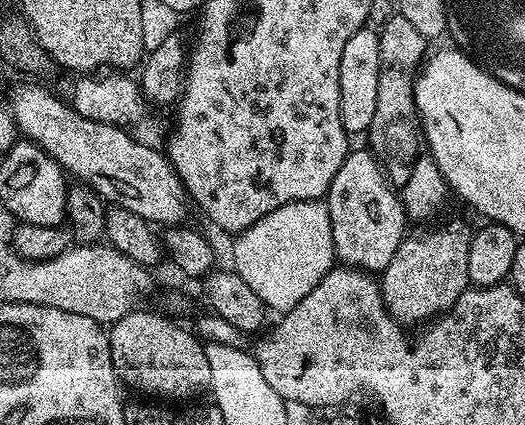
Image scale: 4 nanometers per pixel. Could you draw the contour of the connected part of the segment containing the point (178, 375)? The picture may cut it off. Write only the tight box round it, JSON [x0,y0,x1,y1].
[108,308,212,399]

